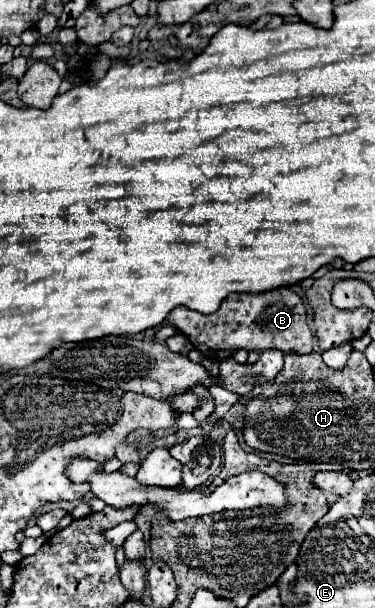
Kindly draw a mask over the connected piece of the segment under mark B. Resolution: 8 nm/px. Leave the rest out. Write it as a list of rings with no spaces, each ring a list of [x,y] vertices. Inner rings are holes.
[[[277,288],[261,294],[229,294],[213,314],[201,314],[179,306],[169,314],[167,322],[185,334],[203,356],[217,362],[231,358],[241,348],[257,354],[271,348],[283,354],[309,354],[313,350],[313,334],[307,324],[305,306],[291,288]]]

